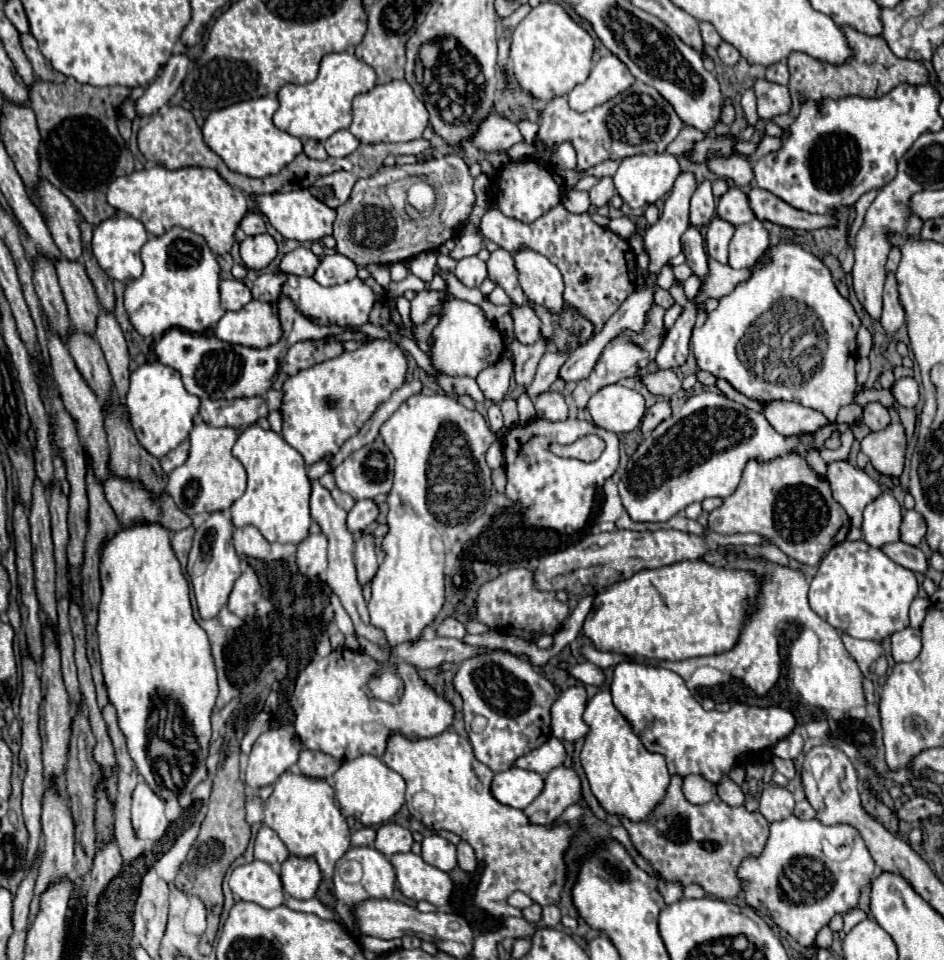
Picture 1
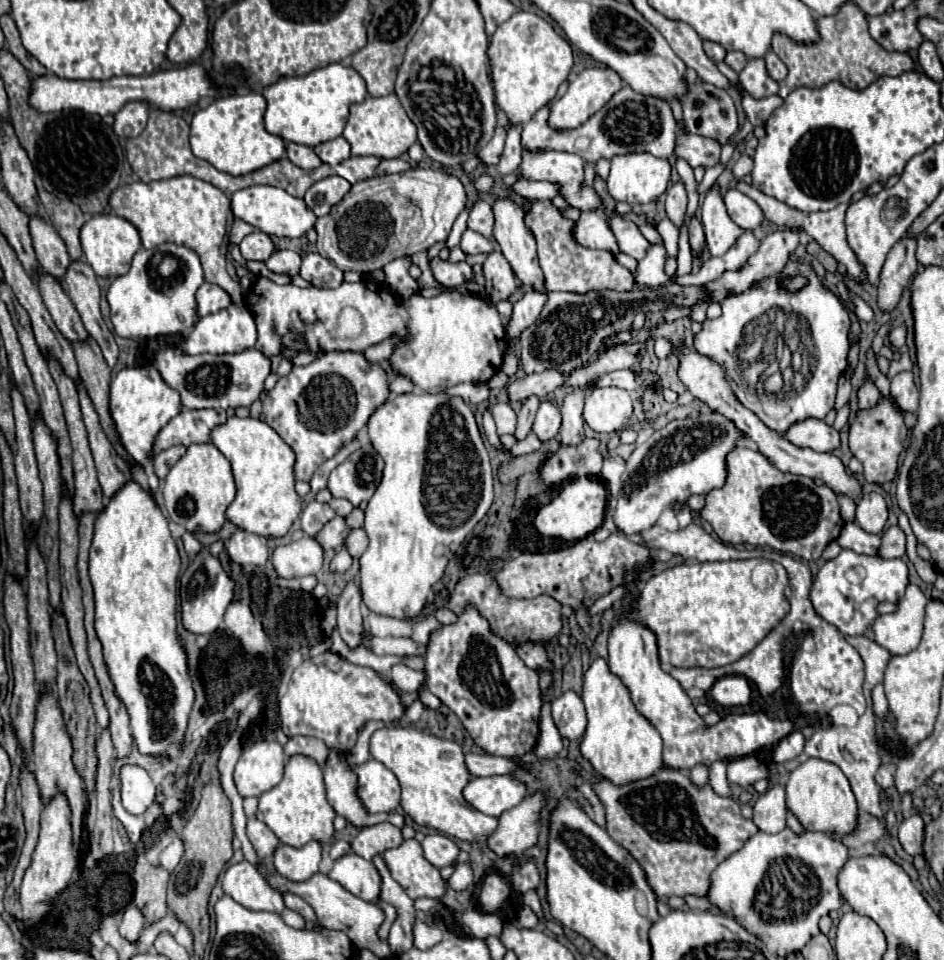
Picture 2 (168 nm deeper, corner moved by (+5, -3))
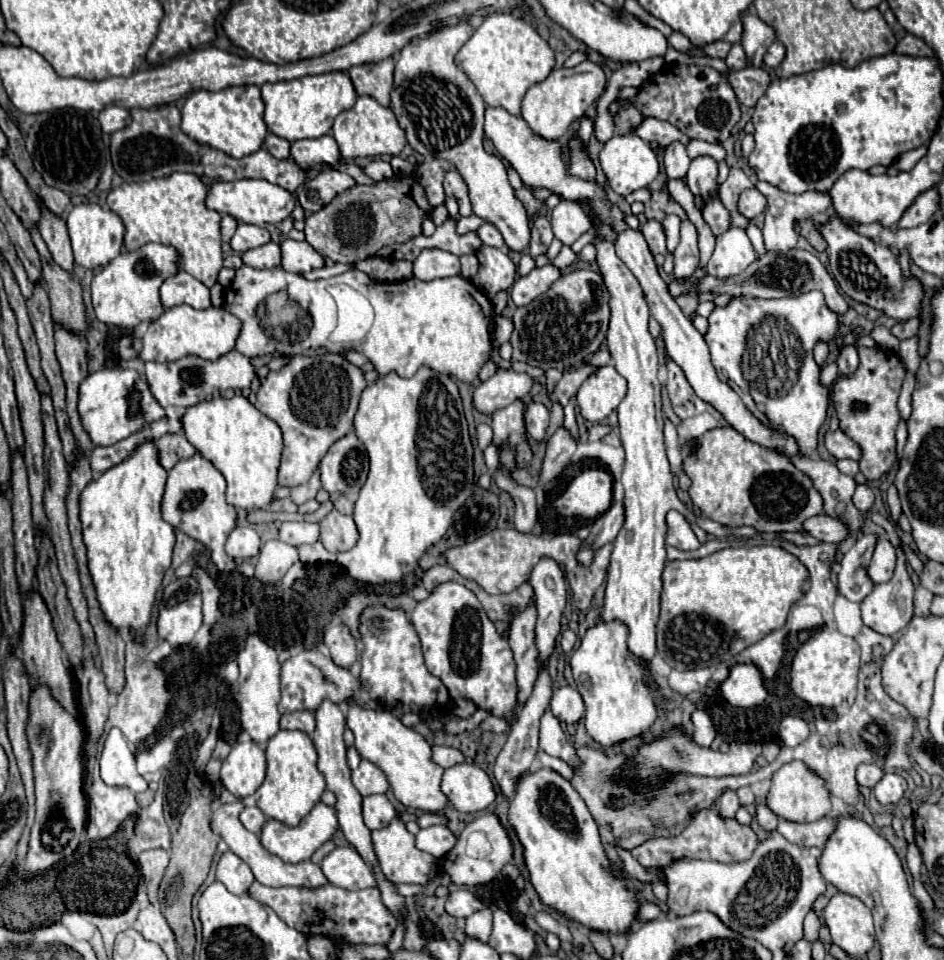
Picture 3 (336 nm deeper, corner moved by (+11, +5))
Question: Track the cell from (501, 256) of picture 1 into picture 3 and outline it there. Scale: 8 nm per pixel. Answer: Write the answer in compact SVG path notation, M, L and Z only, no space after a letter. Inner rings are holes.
M482 245L480 251L476 251L476 255L480 261L480 271L474 277L476 287L480 287L490 299L498 291L506 291L508 287L512 287L516 277L516 267L506 253L494 247Z

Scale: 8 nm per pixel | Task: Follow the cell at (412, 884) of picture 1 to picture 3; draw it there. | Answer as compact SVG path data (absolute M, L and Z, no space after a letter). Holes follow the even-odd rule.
M394 819L384 829L372 831L372 841L374 841L374 851L380 861L380 867L390 881L394 883L426 883L428 881L428 873L430 873L434 857L414 847L414 835L406 831L400 819Z

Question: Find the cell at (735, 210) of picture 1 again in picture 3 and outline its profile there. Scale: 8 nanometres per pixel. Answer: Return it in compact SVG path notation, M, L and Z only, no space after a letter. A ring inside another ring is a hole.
M746 189L738 197L738 213L746 219L754 219L766 207L766 199L758 189Z

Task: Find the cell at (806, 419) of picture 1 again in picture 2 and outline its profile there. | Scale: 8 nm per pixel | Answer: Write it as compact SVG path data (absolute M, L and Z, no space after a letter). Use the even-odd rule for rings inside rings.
M806 419L802 423L796 423L784 435L798 447L810 447L810 449L822 451L822 453L840 449L838 431L820 419Z

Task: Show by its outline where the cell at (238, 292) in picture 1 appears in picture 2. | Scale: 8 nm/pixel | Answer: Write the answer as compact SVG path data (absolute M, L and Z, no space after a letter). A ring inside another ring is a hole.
M202 283L196 291L196 315L204 317L208 313L218 313L230 305L230 295L218 285Z

